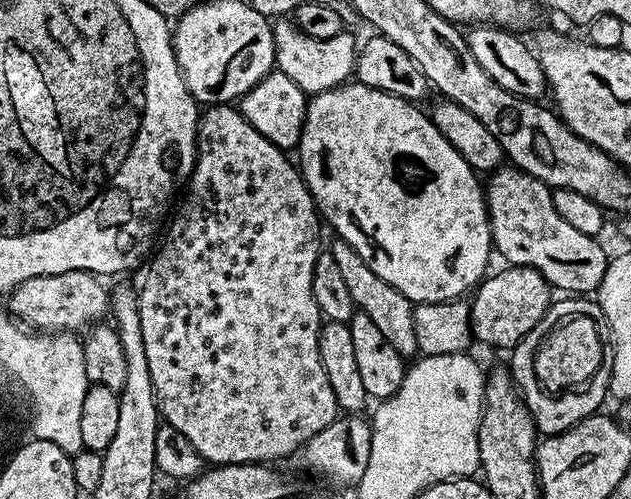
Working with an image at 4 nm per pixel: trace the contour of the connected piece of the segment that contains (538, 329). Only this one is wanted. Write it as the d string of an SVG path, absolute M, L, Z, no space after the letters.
M545 320L534 324L534 328L530 328L530 332L526 332L526 336L518 345L511 347L512 366L510 365L510 373L512 379L516 381L516 389L520 391L520 397L523 398L526 408L530 412L530 416L536 422L536 429L541 435L561 434L566 432L571 426L576 426L582 420L586 420L594 413L601 409L600 406L604 402L604 398L609 397L611 388L611 366L608 362L603 365L602 372L596 381L592 382L591 389L588 394L582 394L580 397L573 397L571 394L549 393L540 386L538 376L535 375L535 356L545 337L545 331L548 330L549 322Z

